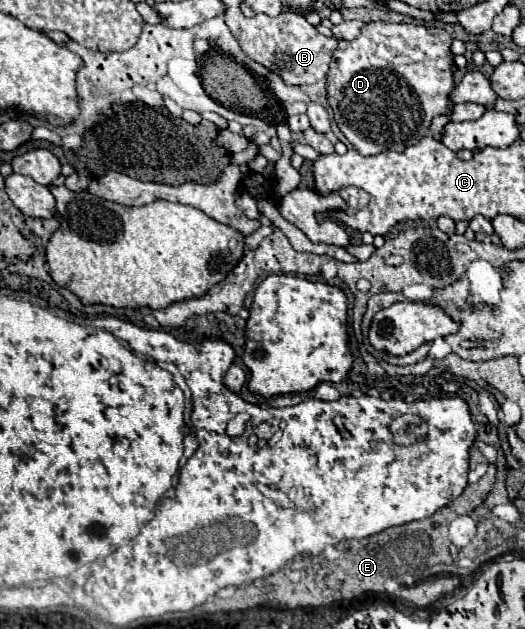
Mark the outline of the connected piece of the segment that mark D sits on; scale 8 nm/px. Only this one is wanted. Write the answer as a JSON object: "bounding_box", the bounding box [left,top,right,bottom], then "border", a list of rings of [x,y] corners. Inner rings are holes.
{"bounding_box":[326,23,454,155],"border":[[[368,23],[360,37],[354,41],[340,41],[332,55],[330,71],[326,77],[328,103],[334,111],[334,119],[346,139],[360,155],[378,155],[382,151],[404,151],[418,143],[434,117],[450,115],[450,93],[454,89],[452,77],[452,37],[446,29],[430,29],[422,25],[392,25],[392,23]]]}

